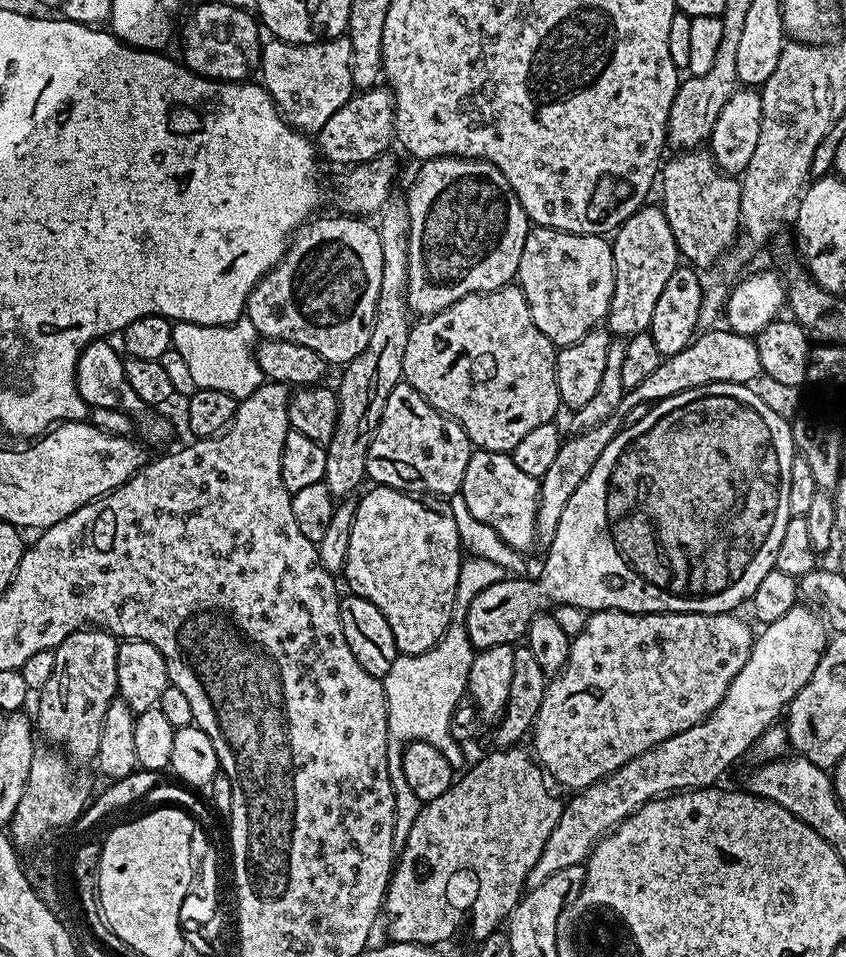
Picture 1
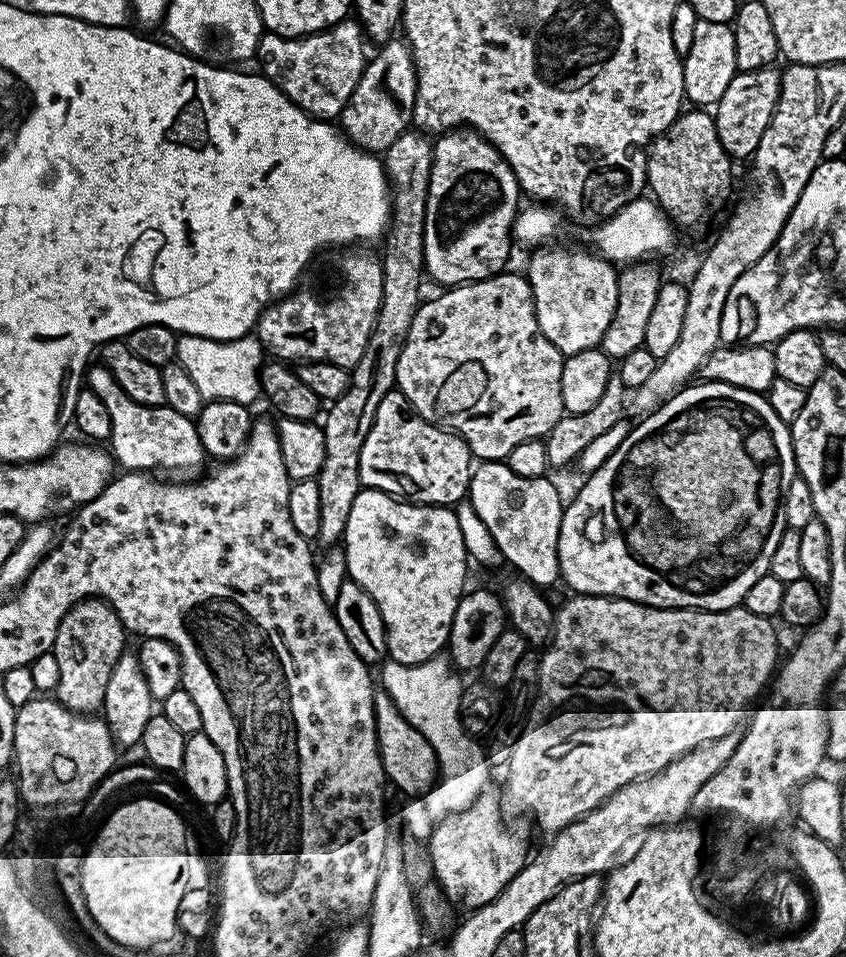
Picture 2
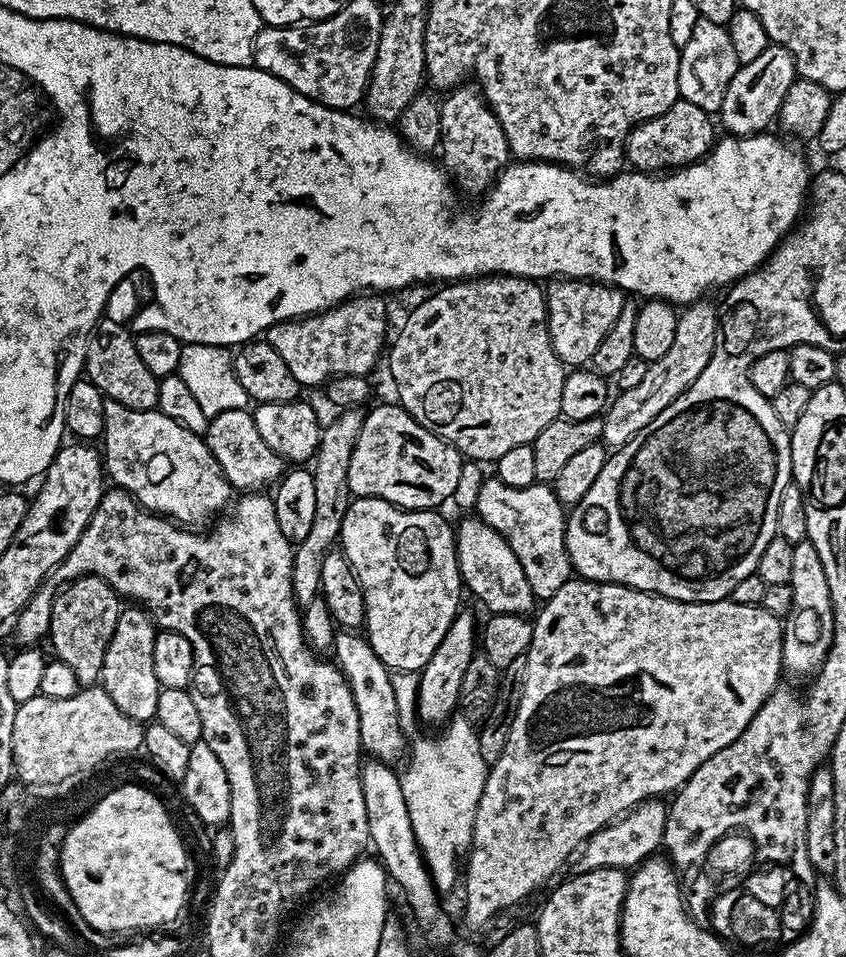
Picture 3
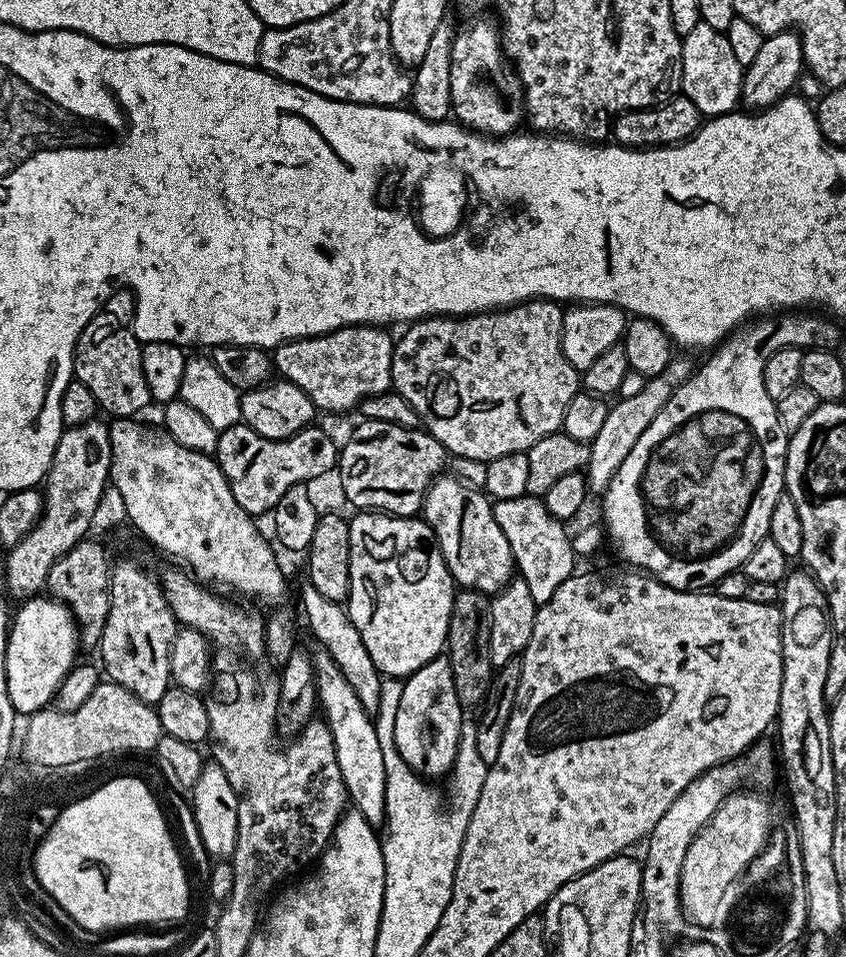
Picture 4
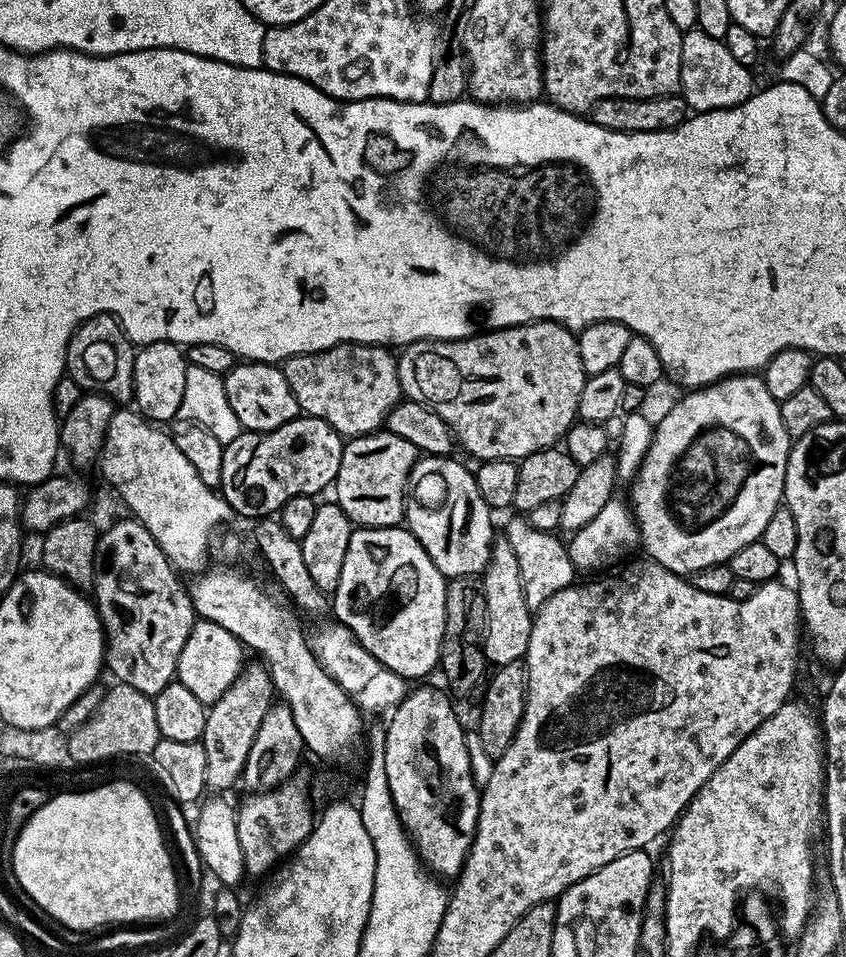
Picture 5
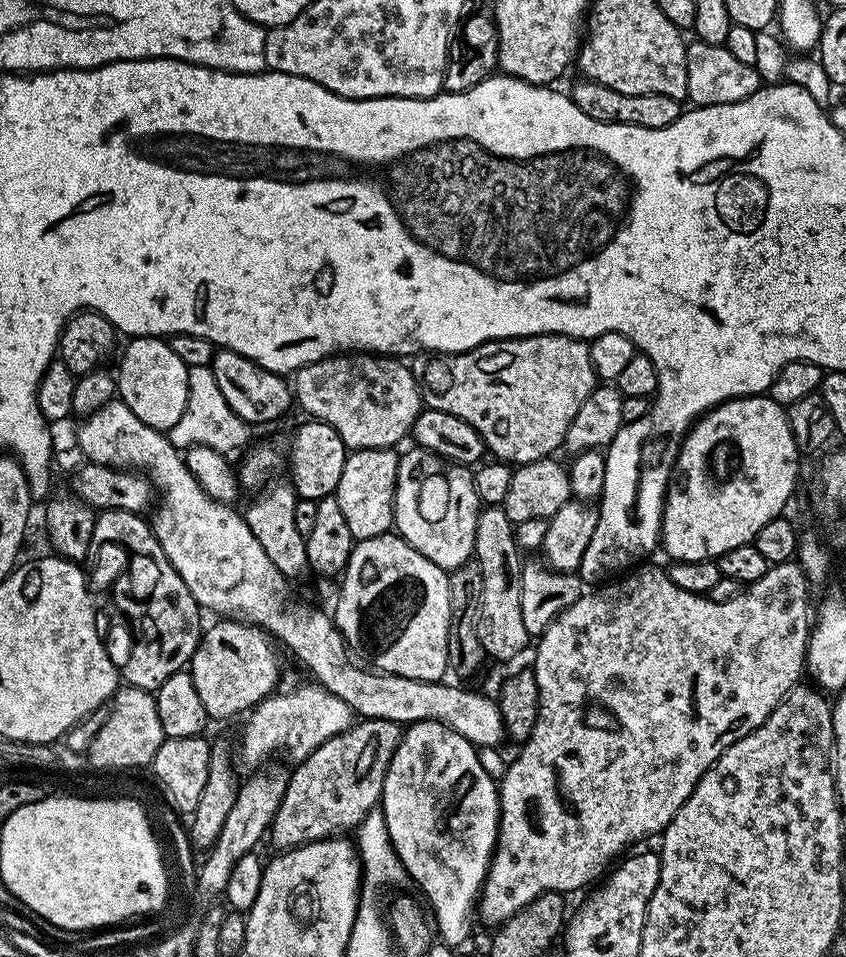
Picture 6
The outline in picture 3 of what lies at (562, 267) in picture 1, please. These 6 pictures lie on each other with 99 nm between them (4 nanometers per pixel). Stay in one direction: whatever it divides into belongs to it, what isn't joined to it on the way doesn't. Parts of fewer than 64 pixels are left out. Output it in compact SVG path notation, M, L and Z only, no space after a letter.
M567 278L553 279L547 285L546 299L550 342L565 366L584 366L592 361L594 350L598 350L602 338L606 338L610 326L618 322L618 314L622 314L626 303L625 293L619 288Z

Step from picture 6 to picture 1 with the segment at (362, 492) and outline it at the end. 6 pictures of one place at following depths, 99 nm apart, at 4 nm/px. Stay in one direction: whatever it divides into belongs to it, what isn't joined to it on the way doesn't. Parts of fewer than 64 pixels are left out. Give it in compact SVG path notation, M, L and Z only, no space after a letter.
M401 382L394 386L394 390L390 390L390 398L386 398L386 406L382 410L382 418L378 430L374 434L374 438L370 442L370 450L366 458L366 476L373 485L382 488L396 488L399 492L406 492L409 494L424 494L420 492L429 492L432 496L443 496L449 498L450 496L459 493L462 486L462 478L466 474L466 462L470 462L474 451L474 445L469 440L466 430L462 430L462 426L457 420L451 420L450 417L442 415L434 406L430 406L430 402L426 402L426 398L422 398L422 394L418 394L418 390L414 390L407 382Z

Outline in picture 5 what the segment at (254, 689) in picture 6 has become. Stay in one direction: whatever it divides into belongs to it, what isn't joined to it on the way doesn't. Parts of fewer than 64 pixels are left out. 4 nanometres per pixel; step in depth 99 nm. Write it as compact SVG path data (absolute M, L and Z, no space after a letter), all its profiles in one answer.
M197 619L190 630L190 638L186 638L186 646L182 646L182 654L178 654L175 679L188 687L198 697L198 702L211 706L234 686L246 665L244 655L244 645L234 638L234 634L230 634L230 630L222 630L218 622Z

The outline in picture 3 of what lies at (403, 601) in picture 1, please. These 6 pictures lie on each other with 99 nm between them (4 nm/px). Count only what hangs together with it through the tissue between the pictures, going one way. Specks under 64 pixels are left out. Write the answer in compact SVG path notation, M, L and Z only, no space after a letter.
M362 496L349 503L346 518L342 518L338 544L362 586L366 602L366 639L389 670L419 673L426 662L430 662L430 654L438 650L442 634L450 630L450 622L461 607L462 581L456 557L456 534L453 525L448 525L440 514L436 510L400 508L377 496Z

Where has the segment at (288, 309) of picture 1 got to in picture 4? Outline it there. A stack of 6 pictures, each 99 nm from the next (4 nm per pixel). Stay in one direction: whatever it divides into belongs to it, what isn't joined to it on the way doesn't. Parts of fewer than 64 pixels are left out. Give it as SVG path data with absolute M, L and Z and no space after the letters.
M350 324L325 336L287 340L274 349L272 362L275 371L298 386L321 413L353 411L366 398L392 388L394 336L388 332L371 324Z

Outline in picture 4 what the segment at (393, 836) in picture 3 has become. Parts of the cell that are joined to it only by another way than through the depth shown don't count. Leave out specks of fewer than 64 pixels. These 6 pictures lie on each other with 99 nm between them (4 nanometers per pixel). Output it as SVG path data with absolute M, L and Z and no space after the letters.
M316 650L310 656L314 669L314 683L319 711L328 725L334 738L334 754L338 758L338 768L342 770L342 782L348 791L351 807L366 818L373 826L385 823L386 810L386 766L382 762L382 746L378 742L378 734L373 717L358 702L358 694L354 694L354 686L342 678L342 670L323 650Z

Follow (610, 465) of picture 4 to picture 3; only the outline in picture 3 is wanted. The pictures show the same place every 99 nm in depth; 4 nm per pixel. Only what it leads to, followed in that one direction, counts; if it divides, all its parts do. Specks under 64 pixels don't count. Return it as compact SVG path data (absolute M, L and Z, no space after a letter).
M701 298L694 304L689 304L677 315L678 330L674 330L674 343L670 351L662 354L662 358L651 361L646 370L646 378L634 386L634 390L620 392L609 403L603 413L604 434L603 443L609 449L621 448L638 430L650 426L674 398L678 398L706 370L710 358L714 354L714 346L718 335L718 308L711 304L711 299Z

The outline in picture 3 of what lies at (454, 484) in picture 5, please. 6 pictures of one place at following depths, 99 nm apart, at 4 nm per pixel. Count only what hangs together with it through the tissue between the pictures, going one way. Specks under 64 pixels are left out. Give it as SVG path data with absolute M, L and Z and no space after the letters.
M475 514L469 516L469 520L462 521L460 525L457 523L454 528L463 587L467 591L469 588L489 608L489 613L528 616L537 607L538 601L534 590L530 590L530 582L526 582L522 562L518 562L514 550L510 550L507 542L485 520Z

